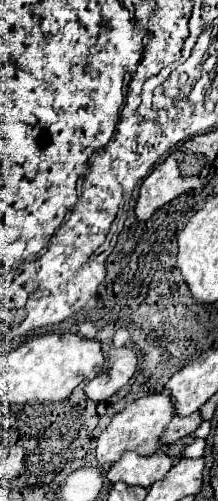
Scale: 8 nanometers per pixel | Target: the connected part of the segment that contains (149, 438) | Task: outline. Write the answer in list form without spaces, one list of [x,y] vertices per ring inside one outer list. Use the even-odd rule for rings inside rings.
[[[148,394],[148,396],[138,398],[136,402],[128,404],[122,412],[118,412],[112,418],[108,428],[100,434],[98,446],[96,446],[98,464],[102,464],[102,466],[114,464],[128,450],[132,450],[140,456],[156,454],[156,450],[160,450],[164,446],[160,442],[160,436],[174,416],[176,416],[176,408],[172,408],[172,400],[168,400],[168,394]]]

